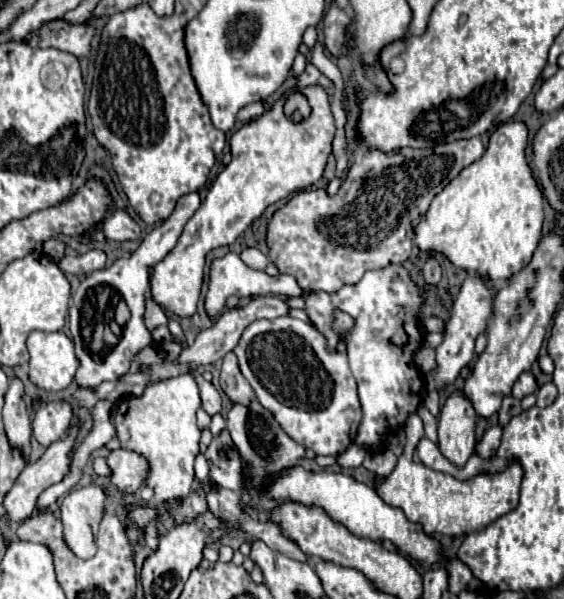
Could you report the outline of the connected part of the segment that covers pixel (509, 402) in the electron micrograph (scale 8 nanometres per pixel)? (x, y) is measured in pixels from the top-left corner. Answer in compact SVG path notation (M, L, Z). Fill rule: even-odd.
M506 396L506 398L502 400L502 408L500 408L500 412L498 412L498 424L504 428L504 426L510 422L510 418L518 416L520 412L522 412L520 400L516 400L514 396Z

